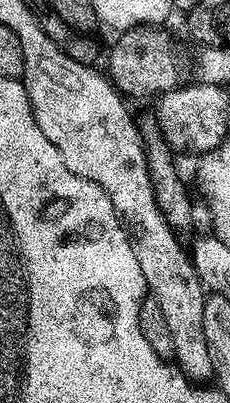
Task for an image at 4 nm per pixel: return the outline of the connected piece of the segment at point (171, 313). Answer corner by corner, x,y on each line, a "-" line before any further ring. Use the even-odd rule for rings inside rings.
40,26
19,27
17,34
24,50
24,70
20,79
26,88
36,122
40,130
44,130
44,138
48,138
48,142
52,142
52,146
60,150
64,166
68,166
74,176
100,186
106,191
108,198
112,198
112,206
118,212
126,235
130,237
136,263
140,265
140,274
144,274
147,293
156,298
156,303
164,314
164,322
168,322
174,347
173,359
190,380
209,381
214,371
212,358
208,358
208,342
204,342
204,306
207,293
201,278
196,274
194,263
190,261
189,251
185,247
182,249
182,244
178,241
179,233
170,227
157,205
152,178
148,172
146,148
142,145
142,134
139,125
134,125
134,120
126,109
127,101
103,73
101,76
97,72
97,67
68,58
68,54
64,54
60,46
56,46
56,42
52,42
52,38
48,38
48,34

